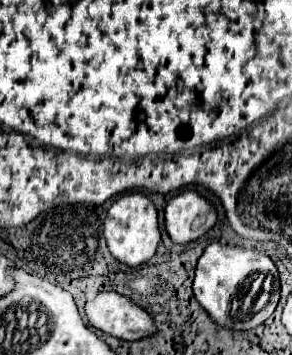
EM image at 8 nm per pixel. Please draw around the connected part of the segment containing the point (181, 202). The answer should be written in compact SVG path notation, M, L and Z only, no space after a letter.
M183 190L165 206L165 228L173 242L187 244L201 238L217 222L213 204L197 190Z

